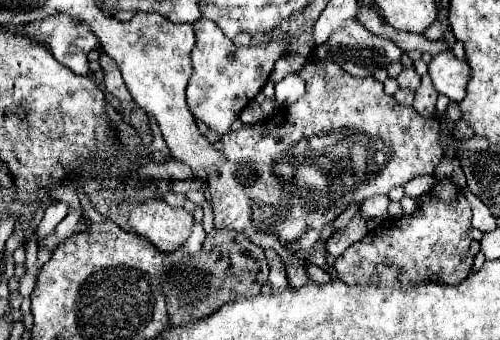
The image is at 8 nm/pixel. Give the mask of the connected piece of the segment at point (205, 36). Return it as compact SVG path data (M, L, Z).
M201 18L193 24L195 30L195 48L191 56L193 74L187 84L187 106L191 114L205 122L211 130L225 134L229 126L239 116L239 112L259 94L265 86L273 64L285 54L287 44L283 40L271 40L261 46L235 46L231 40L223 36L223 32L215 26L215 22Z

